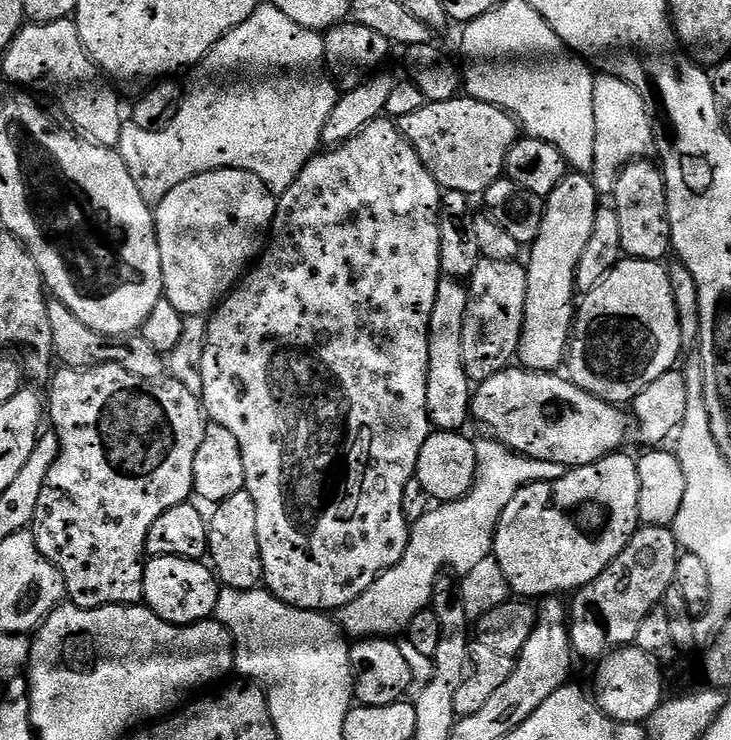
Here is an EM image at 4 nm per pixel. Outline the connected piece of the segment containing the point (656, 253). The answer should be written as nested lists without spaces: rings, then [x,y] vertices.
[[[645,158],[627,164],[618,174],[616,189],[610,197],[611,207],[618,214],[618,227],[622,233],[622,250],[629,260],[667,261],[672,252],[670,210],[664,170],[655,159]]]

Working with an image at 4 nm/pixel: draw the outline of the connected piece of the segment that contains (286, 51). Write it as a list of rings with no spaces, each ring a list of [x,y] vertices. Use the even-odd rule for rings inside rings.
[[[260,2],[257,3],[254,14],[250,14],[250,18],[246,18],[246,22],[242,22],[242,26],[234,26],[234,30],[230,30],[230,34],[222,37],[204,55],[204,59],[195,65],[192,74],[192,81],[189,82],[188,88],[186,84],[180,109],[178,114],[174,114],[174,122],[170,122],[170,126],[166,126],[161,132],[142,130],[142,126],[131,122],[125,122],[122,126],[118,151],[122,162],[126,162],[126,170],[130,170],[130,178],[134,178],[134,186],[138,186],[138,194],[142,194],[142,198],[149,206],[155,206],[162,202],[162,198],[166,198],[166,194],[170,194],[170,190],[174,190],[174,186],[182,186],[182,182],[186,182],[198,174],[206,174],[223,168],[246,170],[250,174],[262,178],[262,182],[274,194],[290,190],[290,186],[298,178],[298,174],[302,174],[302,170],[311,162],[312,157],[321,151],[322,126],[326,126],[326,118],[330,118],[330,110],[334,110],[336,105],[338,89],[332,77],[329,76],[324,62],[323,35],[306,26],[298,26],[298,22],[286,18],[286,14],[282,14],[282,10],[278,10],[278,6],[274,6],[270,2]]]

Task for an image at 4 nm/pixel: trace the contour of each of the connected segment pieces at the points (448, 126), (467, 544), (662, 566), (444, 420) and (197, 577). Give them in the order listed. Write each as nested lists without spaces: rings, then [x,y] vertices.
[[[467,94],[454,100],[425,102],[422,110],[399,117],[398,127],[410,146],[414,146],[418,158],[422,158],[426,170],[430,170],[432,177],[439,182],[441,189],[464,198],[479,197],[495,180],[505,175],[504,163],[518,139],[518,125],[509,112],[503,112],[493,104],[474,100]]]
[[[491,438],[477,439],[476,481],[462,498],[433,507],[411,525],[406,554],[398,566],[390,566],[354,602],[339,609],[340,624],[352,638],[388,638],[392,632],[403,633],[414,614],[425,611],[432,603],[432,591],[447,564],[460,564],[460,572],[468,573],[487,556],[493,555],[492,539],[502,518],[502,510],[510,506],[510,498],[527,484],[562,478],[566,469],[558,462],[532,460],[511,452],[505,444]]]
[[[641,526],[630,538],[626,550],[594,578],[586,587],[579,589],[570,600],[570,623],[568,636],[572,640],[572,651],[577,657],[584,660],[599,661],[610,652],[616,652],[619,648],[635,645],[638,638],[638,626],[642,626],[642,618],[650,614],[650,610],[661,607],[664,603],[666,590],[670,590],[676,583],[676,567],[680,561],[682,549],[676,543],[676,534],[671,527],[650,528]]]
[[[441,279],[434,298],[434,314],[430,314],[430,362],[426,382],[426,406],[433,429],[441,432],[460,432],[470,424],[472,414],[473,381],[466,374],[462,358],[462,326],[466,322],[468,290],[461,281]]]
[[[153,556],[144,565],[143,603],[171,624],[201,624],[215,613],[222,585],[207,563],[186,558]]]

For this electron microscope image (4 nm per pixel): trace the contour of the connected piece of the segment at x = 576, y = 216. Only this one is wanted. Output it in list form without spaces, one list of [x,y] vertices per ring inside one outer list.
[[[583,172],[564,175],[545,199],[542,230],[538,230],[538,238],[530,245],[532,253],[526,259],[526,314],[518,353],[519,363],[532,372],[550,372],[565,363],[574,323],[574,301],[578,296],[576,267],[582,250],[586,250],[586,242],[590,242],[597,207],[598,193],[592,177]]]

